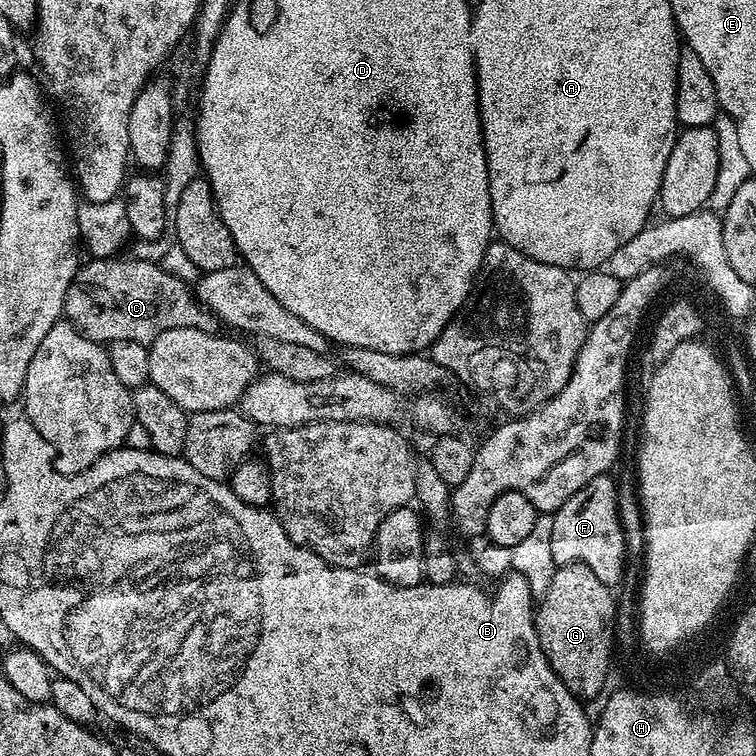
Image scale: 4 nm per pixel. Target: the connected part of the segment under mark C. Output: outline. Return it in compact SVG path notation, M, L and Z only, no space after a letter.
M92 258L81 263L76 271L70 290L66 294L64 316L86 338L107 345L113 340L151 344L154 338L171 328L200 328L203 332L213 331L218 321L196 298L196 293L180 280L175 280L159 263L150 260L128 258Z

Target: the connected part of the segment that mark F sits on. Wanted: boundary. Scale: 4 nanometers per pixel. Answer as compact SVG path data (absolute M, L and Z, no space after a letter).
M611 475L596 476L578 494L566 498L566 502L554 513L554 538L550 546L554 550L554 562L561 564L585 564L604 584L616 586L624 576L624 528L620 525L620 496Z

